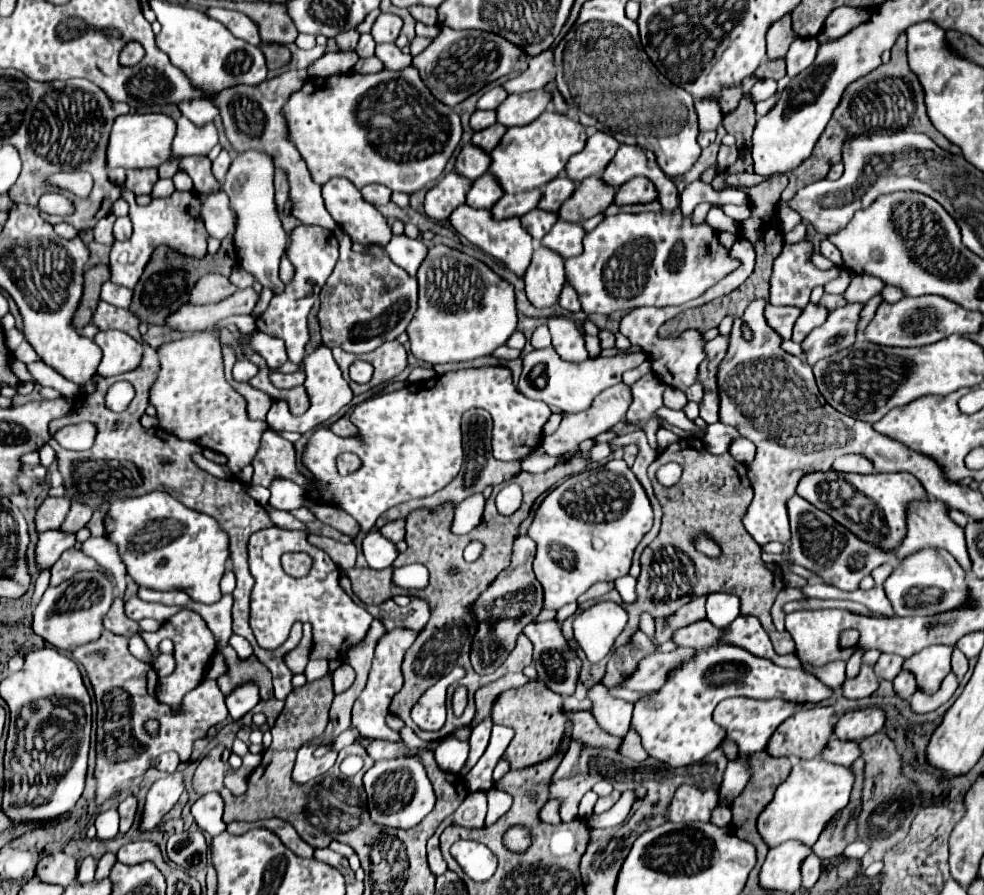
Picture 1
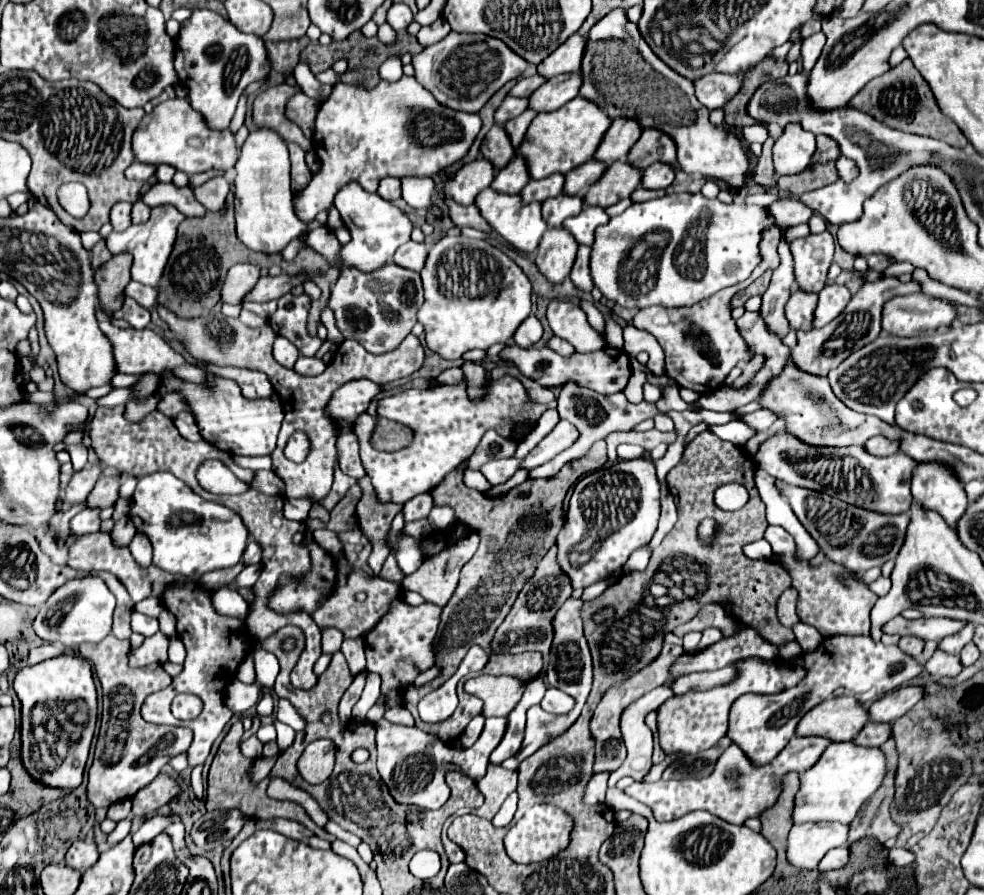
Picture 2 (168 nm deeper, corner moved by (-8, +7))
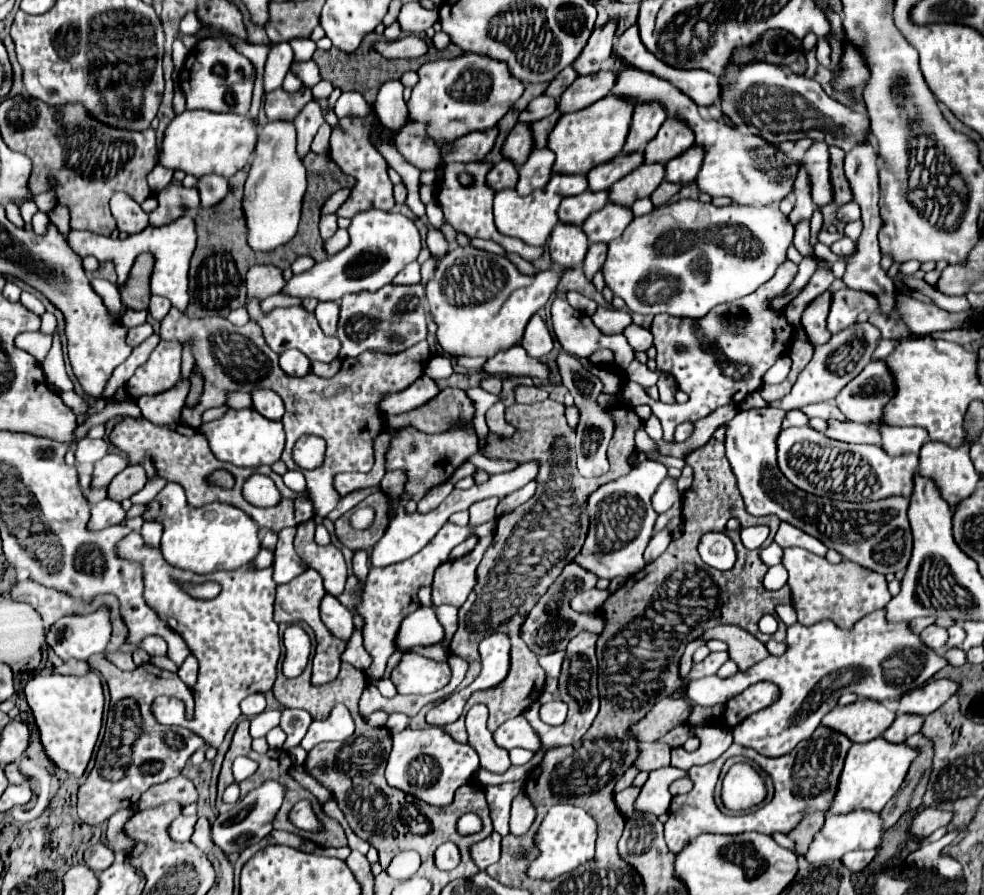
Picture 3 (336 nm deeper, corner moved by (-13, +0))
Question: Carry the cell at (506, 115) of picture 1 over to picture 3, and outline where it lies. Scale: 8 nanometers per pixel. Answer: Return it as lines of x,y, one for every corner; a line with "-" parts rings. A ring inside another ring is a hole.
602,69
592,75
576,77
574,83
570,87
566,87
564,93
558,97
558,111
572,113
572,111
580,111
580,109
592,105
594,101
598,101
610,93
614,81
616,81
616,75
610,69

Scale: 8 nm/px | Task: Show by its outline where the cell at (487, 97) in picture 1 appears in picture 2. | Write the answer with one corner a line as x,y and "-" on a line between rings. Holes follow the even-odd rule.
541,74
523,78
523,80
519,80
519,82
515,84
515,88
511,90
511,94
517,94
517,96
531,96
543,82
547,82
547,78
541,76

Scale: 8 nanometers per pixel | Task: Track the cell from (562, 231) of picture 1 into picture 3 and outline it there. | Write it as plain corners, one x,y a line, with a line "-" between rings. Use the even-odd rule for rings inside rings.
608,201
600,211
592,213
586,219
582,231
586,233
590,243
610,243
612,239
624,233
624,229
630,225
632,219
634,217
630,209

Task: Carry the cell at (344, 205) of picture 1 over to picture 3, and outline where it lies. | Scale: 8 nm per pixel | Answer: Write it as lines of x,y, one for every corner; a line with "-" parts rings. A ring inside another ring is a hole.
368,209
356,213
350,227
350,245
340,253
316,263
310,271
294,275
286,281
282,293
292,297
314,297
318,301
340,301
346,293
356,291
376,291
386,283
392,283
398,271
402,271
410,261
416,261
420,253
420,233
412,219
402,213

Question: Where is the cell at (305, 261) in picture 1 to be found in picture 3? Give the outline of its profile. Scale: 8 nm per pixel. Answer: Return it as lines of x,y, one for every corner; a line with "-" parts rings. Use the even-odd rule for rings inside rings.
294,305
294,307
288,307
288,309
274,309
268,315
262,315
262,311
258,307
254,307
254,309
248,307
248,311
250,311
250,317
260,323
260,327
264,331
264,337
266,337
266,343
276,353
282,353
286,349
298,349
310,361
322,361
322,363
330,363
332,359
338,357
338,351
340,351
338,337
326,337
322,333
322,329
318,327
318,321
316,321
314,313
306,311
302,305

